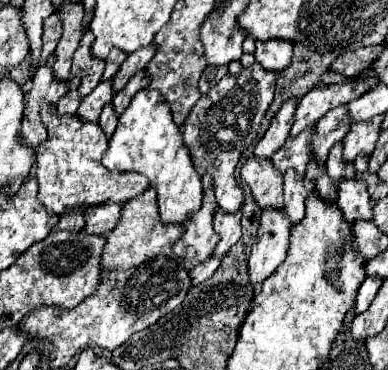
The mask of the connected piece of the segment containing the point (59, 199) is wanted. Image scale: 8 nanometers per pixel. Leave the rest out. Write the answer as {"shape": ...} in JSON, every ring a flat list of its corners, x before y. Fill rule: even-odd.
{"shape":[[44,104,42,108,42,122,48,130,48,140,36,148,36,178,40,184,38,200,46,206,48,214,64,214,70,208,84,208,92,204,106,204,106,202,128,202,134,196,142,194,148,188,148,178,138,174,138,172,118,172,118,170,108,170,102,166,102,156,106,154,108,148,108,138,102,132,102,128,96,122,86,122,78,114,58,114,56,106]]}

